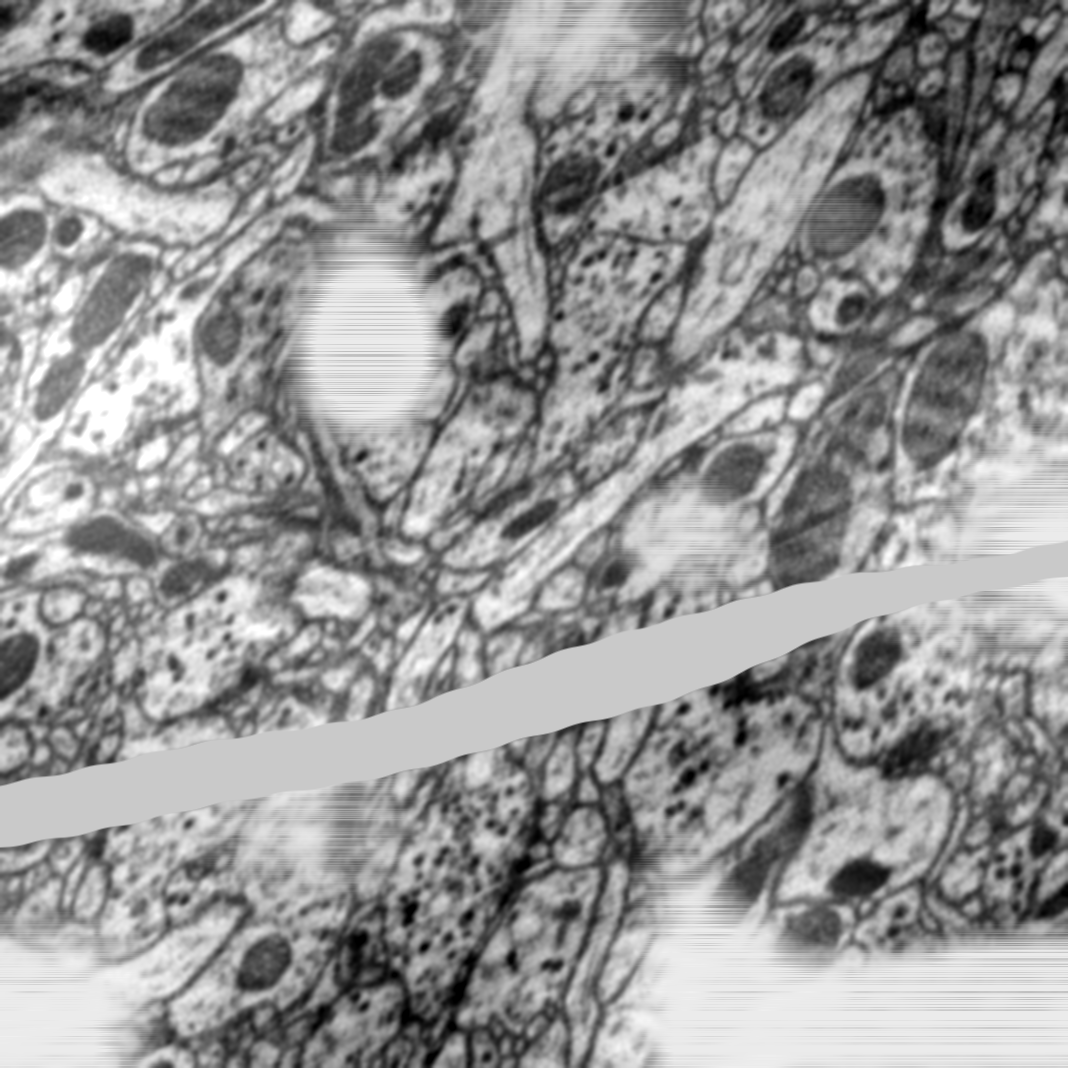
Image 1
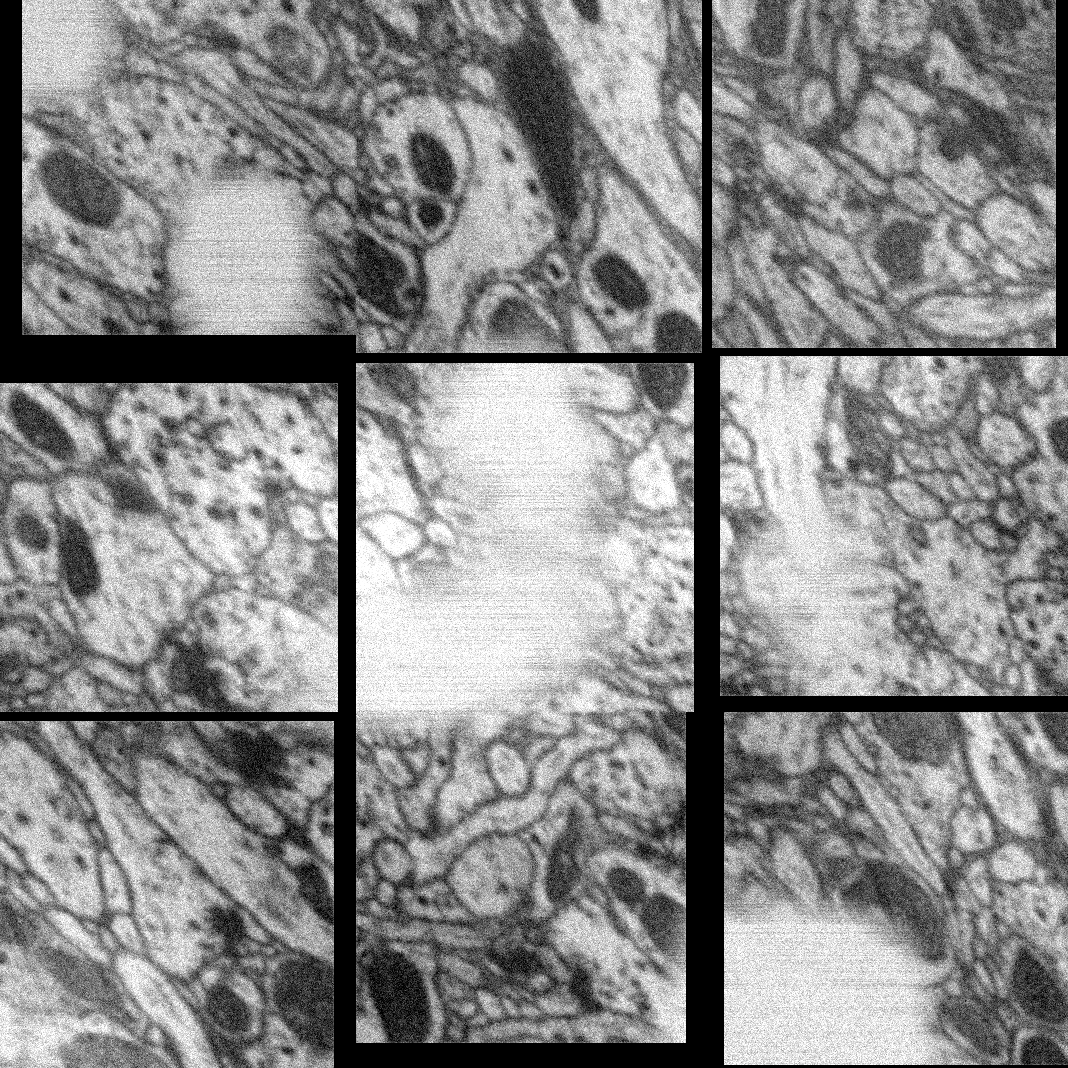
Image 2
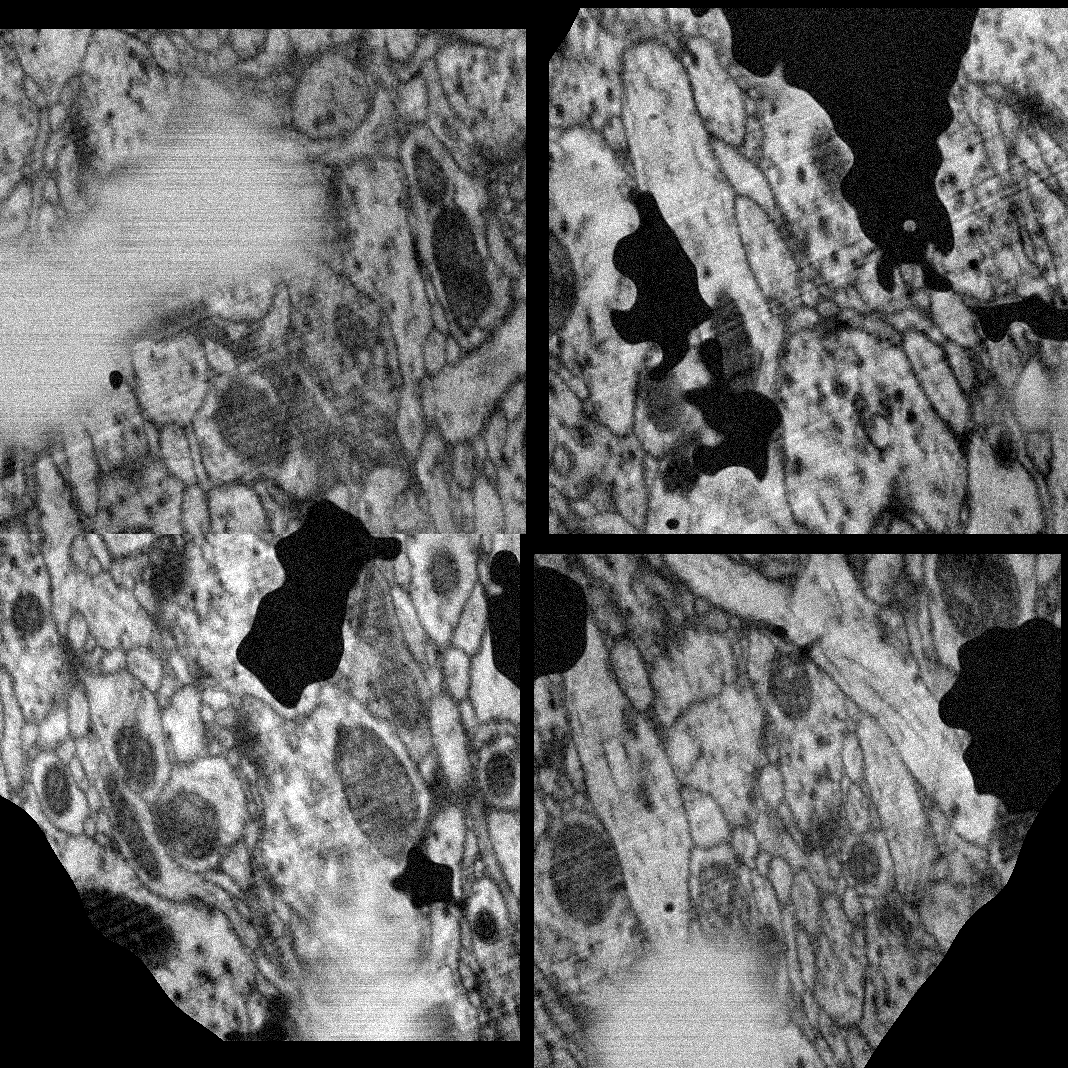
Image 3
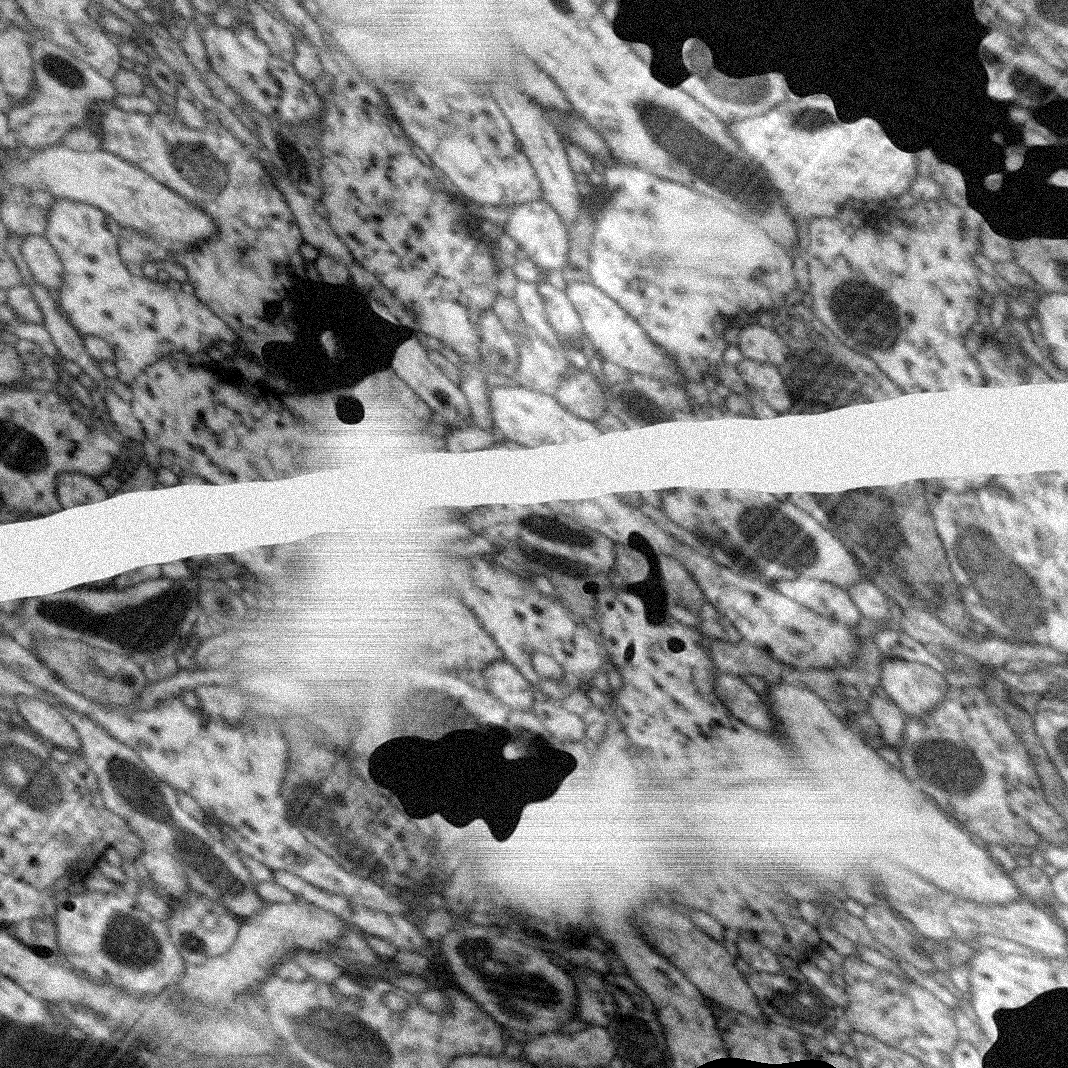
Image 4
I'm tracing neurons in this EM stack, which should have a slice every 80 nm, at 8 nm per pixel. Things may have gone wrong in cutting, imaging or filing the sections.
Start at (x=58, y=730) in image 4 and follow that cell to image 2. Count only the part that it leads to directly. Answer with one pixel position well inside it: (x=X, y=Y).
(x=510, y=775)

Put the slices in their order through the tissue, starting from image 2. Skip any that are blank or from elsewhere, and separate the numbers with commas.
2, 3, 1, 4

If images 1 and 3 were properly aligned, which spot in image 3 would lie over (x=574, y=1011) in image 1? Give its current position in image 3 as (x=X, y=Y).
(x=747, y=168)

